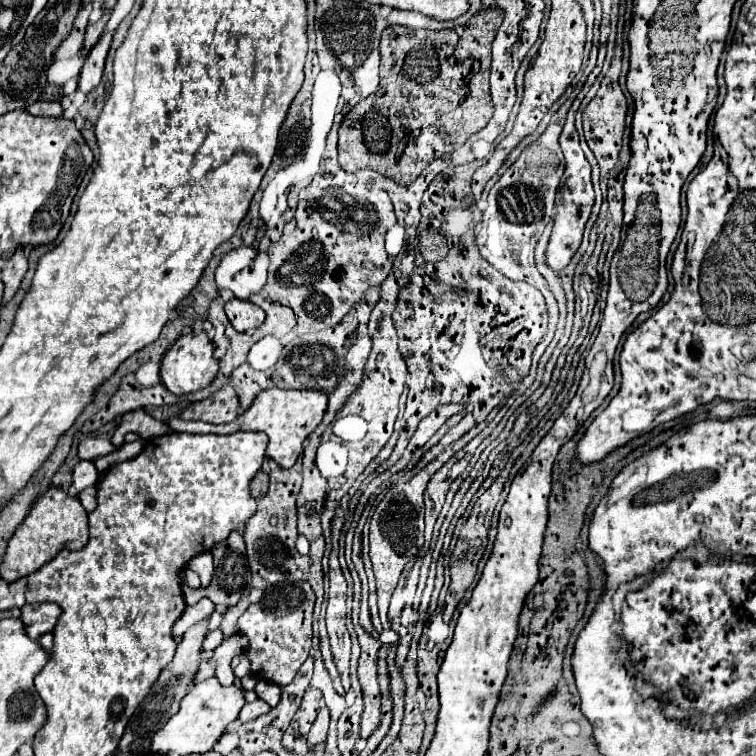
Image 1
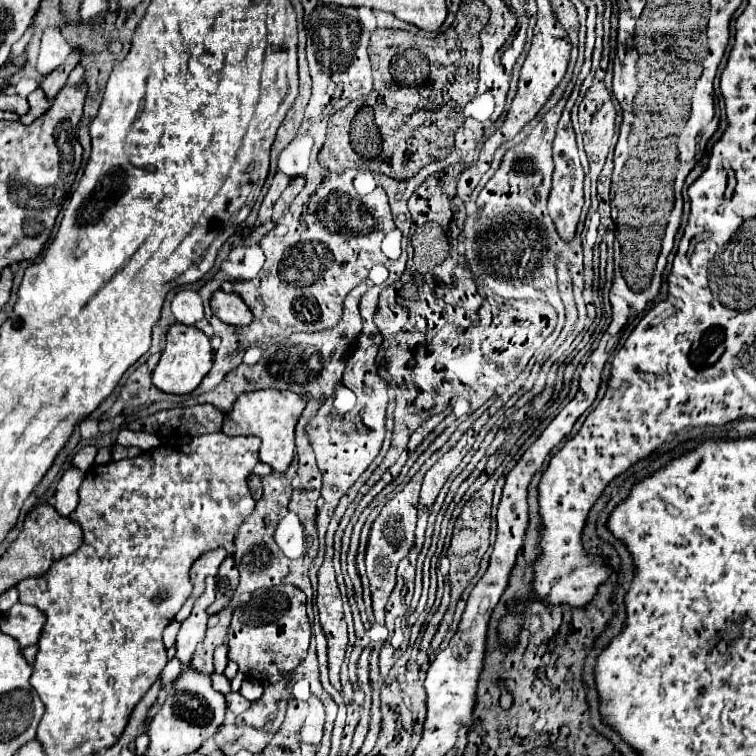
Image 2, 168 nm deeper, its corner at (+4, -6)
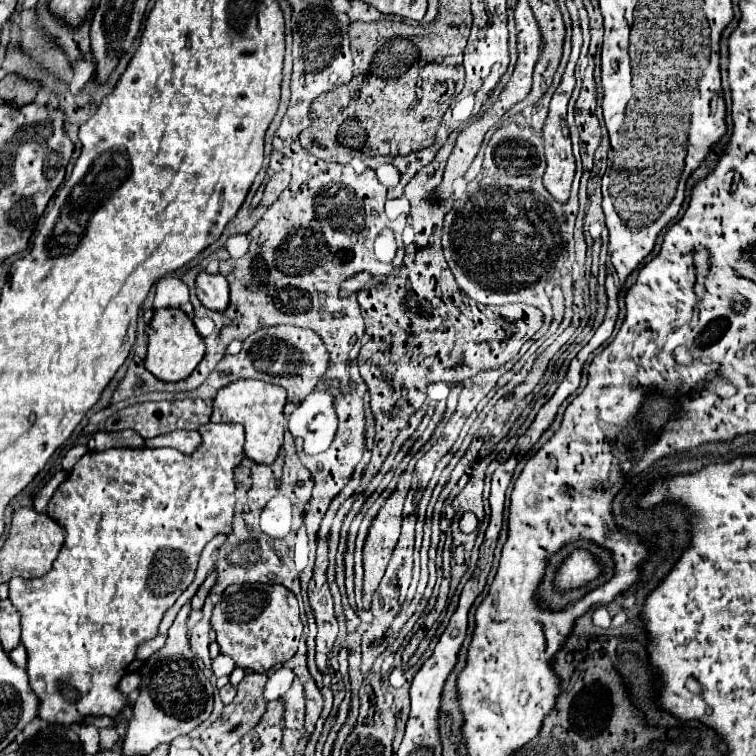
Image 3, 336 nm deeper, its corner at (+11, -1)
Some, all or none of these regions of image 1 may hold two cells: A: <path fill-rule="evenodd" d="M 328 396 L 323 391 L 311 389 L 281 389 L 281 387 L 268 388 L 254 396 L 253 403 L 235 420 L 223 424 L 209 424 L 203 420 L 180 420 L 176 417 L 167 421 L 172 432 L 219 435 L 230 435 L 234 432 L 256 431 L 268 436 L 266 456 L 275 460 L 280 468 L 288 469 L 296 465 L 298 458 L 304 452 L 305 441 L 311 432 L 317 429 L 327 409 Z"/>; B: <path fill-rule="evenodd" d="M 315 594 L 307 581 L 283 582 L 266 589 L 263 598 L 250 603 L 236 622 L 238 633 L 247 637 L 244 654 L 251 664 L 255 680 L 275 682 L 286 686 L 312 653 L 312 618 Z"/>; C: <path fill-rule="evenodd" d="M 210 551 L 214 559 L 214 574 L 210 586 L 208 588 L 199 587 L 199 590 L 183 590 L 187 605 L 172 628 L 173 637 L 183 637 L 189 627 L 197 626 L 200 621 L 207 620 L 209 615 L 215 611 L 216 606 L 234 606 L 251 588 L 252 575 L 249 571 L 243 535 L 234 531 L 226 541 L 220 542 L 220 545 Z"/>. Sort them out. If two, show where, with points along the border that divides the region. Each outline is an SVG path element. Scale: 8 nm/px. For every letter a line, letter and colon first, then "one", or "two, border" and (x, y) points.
A: one
B: one
C: two, border (187, 605), (193, 604), (206, 596), (215, 606)

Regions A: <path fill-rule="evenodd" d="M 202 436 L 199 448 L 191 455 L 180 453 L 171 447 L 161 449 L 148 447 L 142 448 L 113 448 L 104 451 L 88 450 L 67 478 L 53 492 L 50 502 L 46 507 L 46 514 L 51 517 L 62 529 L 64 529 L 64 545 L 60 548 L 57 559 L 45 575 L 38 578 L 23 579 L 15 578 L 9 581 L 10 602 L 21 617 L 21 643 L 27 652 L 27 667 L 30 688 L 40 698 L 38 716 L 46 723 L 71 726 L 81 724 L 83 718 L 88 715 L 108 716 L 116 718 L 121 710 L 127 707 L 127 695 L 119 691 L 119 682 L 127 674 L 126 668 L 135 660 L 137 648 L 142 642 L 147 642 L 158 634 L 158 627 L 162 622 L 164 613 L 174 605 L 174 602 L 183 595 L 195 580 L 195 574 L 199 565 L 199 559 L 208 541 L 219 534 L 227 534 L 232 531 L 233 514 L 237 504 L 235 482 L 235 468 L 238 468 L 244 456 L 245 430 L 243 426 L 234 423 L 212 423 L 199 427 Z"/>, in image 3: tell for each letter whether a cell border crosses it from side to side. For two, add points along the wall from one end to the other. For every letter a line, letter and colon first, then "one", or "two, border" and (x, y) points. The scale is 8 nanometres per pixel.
A: one

